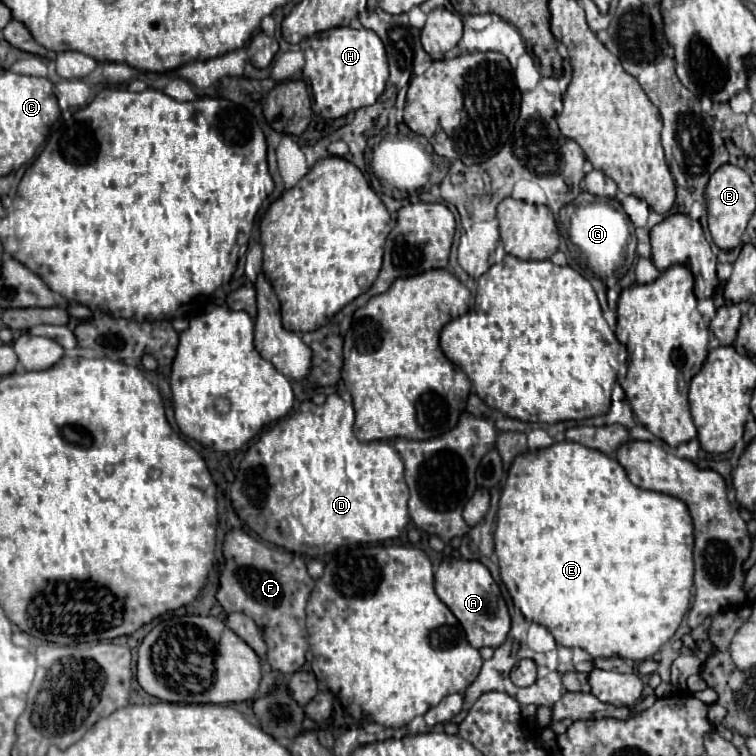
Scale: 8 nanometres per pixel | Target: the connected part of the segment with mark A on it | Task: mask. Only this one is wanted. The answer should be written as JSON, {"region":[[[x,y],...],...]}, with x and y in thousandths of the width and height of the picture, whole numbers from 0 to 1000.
{"region":[[[589,739],[575,758],[575,784],[607,819],[626,856],[655,858],[668,851],[676,829],[676,816],[660,774],[652,769],[647,753],[636,742]]]}

